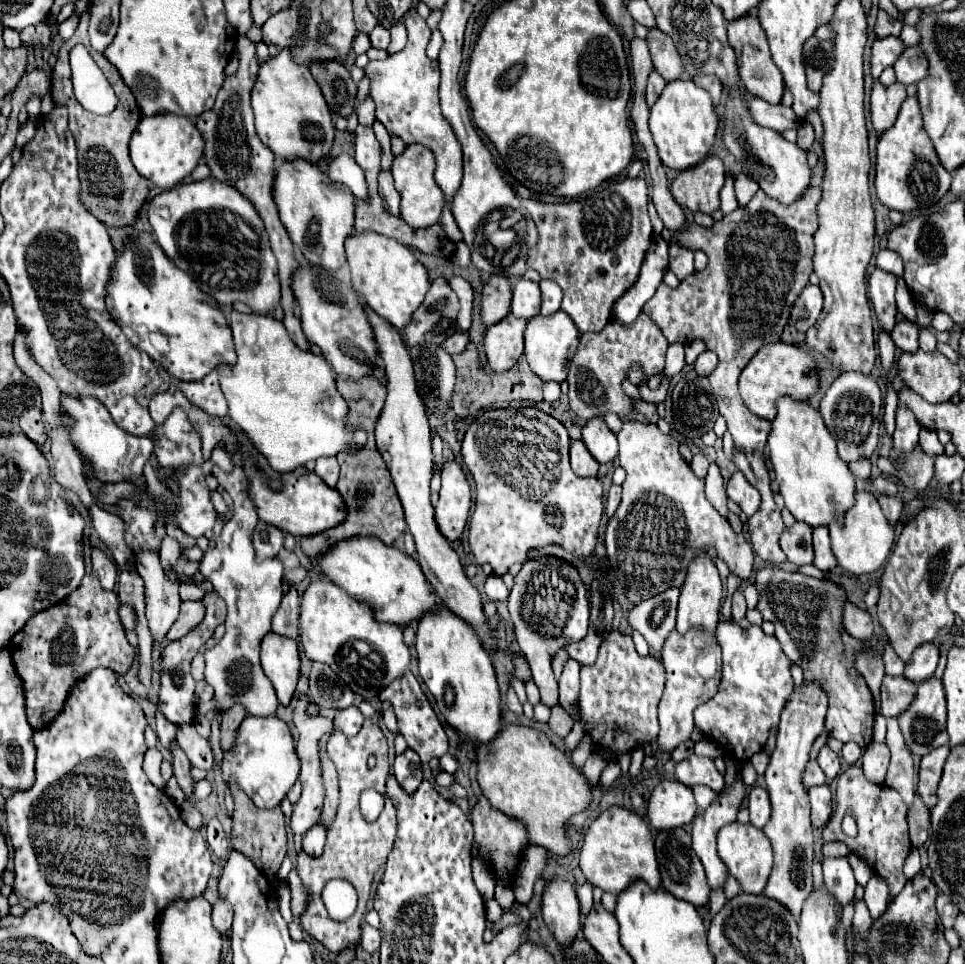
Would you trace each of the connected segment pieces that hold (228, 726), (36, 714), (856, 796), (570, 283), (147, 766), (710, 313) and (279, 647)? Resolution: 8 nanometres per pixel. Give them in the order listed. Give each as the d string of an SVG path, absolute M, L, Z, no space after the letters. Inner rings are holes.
M235 704L231 710L227 710L221 716L221 750L229 750L231 746L235 746L235 734L243 718L245 718L245 710L239 704Z
M87 574L69 598L35 614L11 642L9 652L15 670L23 682L27 722L41 730L63 710L67 696L79 680L91 670L105 666L117 674L127 674L135 662L135 648L127 642L123 624L117 614L119 598L113 590L105 590L99 578Z
M849 766L841 776L837 784L837 810L833 814L833 820L823 828L823 842L841 840L845 842L859 858L863 858L871 868L875 868L875 874L885 880L889 886L889 902L901 892L907 878L903 874L903 862L911 850L909 834L907 834L907 806L899 798L899 792L891 790L885 784L873 784L865 778L861 766ZM845 814L851 814L857 822L859 836L849 838L841 830L841 820Z
M625 178L621 182L611 182L595 190L583 200L545 204L539 200L522 199L515 192L521 204L531 214L539 240L527 254L527 268L533 268L541 278L553 280L563 288L561 308L573 318L579 332L599 332L611 320L613 304L637 282L645 254L653 242L653 230L647 214L649 188L643 178Z
M147 748L145 760L143 760L143 770L145 770L147 778L151 780L151 784L155 784L157 788L163 788L163 786L165 786L165 780L163 780L161 774L159 774L161 760L163 760L163 756L161 756L159 748Z
M809 188L805 196L791 206L777 202L759 190L745 208L727 214L709 230L699 224L689 224L685 234L681 234L683 246L703 250L709 258L707 268L681 280L675 290L661 284L655 296L643 306L643 312L653 318L653 324L659 326L667 342L689 344L693 340L705 340L707 348L719 356L719 364L709 376L709 382L717 396L721 416L727 420L727 430L735 440L733 462L761 492L761 506L747 520L749 538L755 554L775 566L783 564L787 558L779 548L779 536L785 524L773 500L771 478L763 456L771 422L749 412L737 392L737 380L763 344L781 338L795 298L809 282L813 272L813 234L819 228L819 200L821 188Z
M269 632L261 642L261 666L273 682L277 698L289 706L299 680L299 650L293 638Z

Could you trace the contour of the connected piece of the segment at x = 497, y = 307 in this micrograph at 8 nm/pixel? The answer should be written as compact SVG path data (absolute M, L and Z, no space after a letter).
M489 276L483 288L481 298L481 314L485 326L497 324L511 312L511 284L509 278L503 276Z

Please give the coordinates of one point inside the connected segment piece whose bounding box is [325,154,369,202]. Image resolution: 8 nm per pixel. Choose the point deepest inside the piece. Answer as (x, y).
(345, 170)

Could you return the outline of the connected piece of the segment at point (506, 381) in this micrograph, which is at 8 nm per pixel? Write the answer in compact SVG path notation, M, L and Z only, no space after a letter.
M471 342L465 348L465 352L455 354L453 360L457 366L457 384L455 384L455 396L453 396L451 408L459 418L477 414L487 406L521 406L521 404L535 404L543 400L543 381L539 380L537 374L531 372L525 356L521 356L511 370L503 374L495 374L493 370L485 370L479 364L477 346Z

